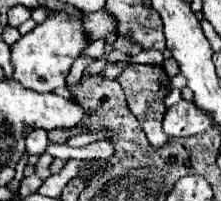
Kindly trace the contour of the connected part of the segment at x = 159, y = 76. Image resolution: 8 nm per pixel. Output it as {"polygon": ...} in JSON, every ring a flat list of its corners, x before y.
{"polygon":[[129,65,127,69,123,69,117,75,117,81,125,89,127,105,131,109,131,113,139,119,139,123,143,123,143,131,147,133,149,143,153,147,163,147,167,143,167,135,161,129,161,121,163,121,163,115,165,115,163,99,171,91,169,75,165,73,165,69,159,67,159,65]]}

